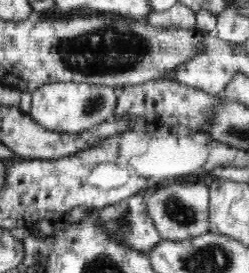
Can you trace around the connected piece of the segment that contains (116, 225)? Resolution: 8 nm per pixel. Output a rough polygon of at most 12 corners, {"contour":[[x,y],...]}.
{"contour":[[146,194],[96,209],[111,238],[144,255],[162,240]]}

